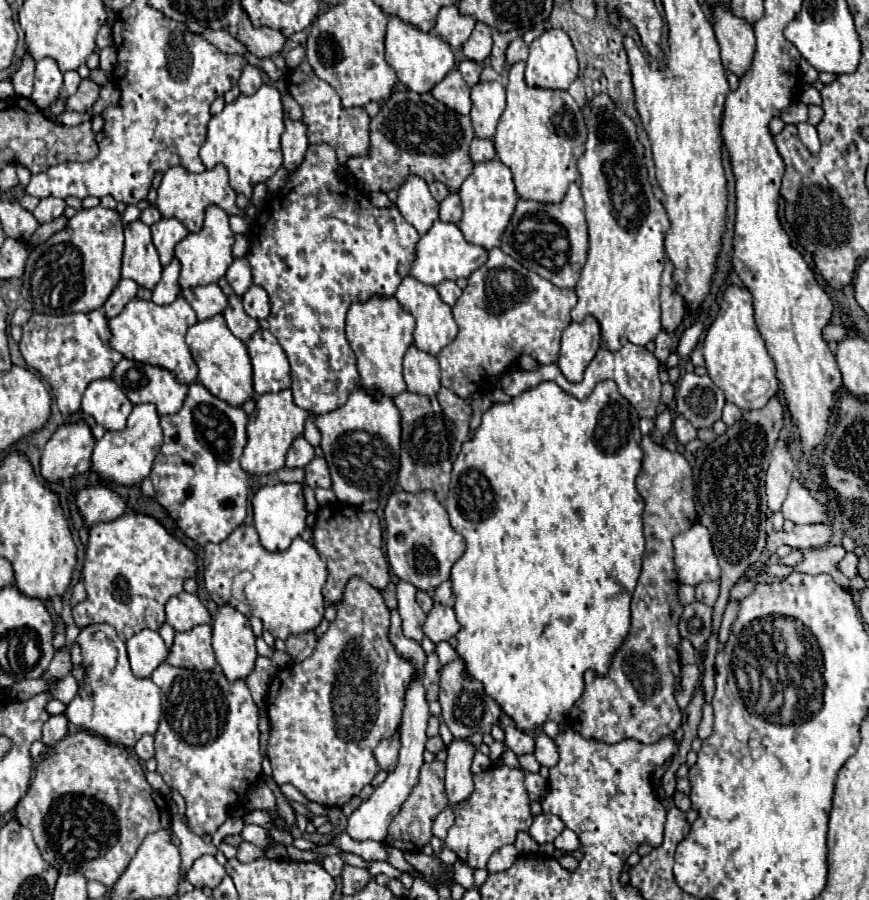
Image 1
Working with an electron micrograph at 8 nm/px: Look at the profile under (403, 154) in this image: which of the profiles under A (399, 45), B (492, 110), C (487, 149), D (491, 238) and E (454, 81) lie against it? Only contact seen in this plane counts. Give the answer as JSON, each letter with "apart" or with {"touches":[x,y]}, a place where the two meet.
{"A":{"touches":[417,92]},"B":{"touches":[472,126]},"C":{"touches":[468,152]},"D":{"touches":[466,178]},"E":{"touches":[447,106]}}

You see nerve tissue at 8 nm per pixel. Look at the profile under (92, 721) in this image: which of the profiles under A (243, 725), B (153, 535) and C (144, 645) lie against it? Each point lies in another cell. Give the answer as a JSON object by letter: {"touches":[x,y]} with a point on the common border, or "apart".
{"A":{"touches":[160,702]},"B":{"touches":[107,624]},"C":{"touches":[130,664]}}

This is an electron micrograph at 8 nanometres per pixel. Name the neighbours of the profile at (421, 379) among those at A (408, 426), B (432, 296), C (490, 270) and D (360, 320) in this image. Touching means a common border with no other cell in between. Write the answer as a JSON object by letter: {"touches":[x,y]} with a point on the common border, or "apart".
{"A":{"touches":[424,394]},"B":{"touches":[422,350]},"C":{"touches":[439,369]},"D":{"touches":[402,368]}}

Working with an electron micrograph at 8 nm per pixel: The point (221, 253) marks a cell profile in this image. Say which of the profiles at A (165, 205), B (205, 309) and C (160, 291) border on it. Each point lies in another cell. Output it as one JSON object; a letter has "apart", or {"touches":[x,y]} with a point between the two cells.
{"A":{"touches":[204,215]},"B":{"touches":[200,285]},"C":{"touches":[179,274]}}

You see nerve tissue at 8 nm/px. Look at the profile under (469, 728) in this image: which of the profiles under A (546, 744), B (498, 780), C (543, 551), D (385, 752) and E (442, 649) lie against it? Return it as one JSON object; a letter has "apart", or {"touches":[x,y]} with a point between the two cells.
{"A":"apart","B":"apart","C":{"touches":[480,683]},"D":"apart","E":{"touches":[449,661]}}

